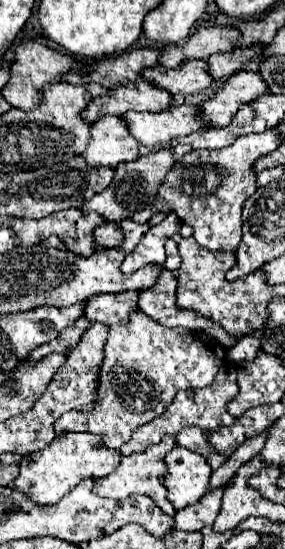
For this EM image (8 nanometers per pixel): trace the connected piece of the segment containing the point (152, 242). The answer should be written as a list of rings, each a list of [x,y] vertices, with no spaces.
[[[168,213],[162,223],[150,227],[150,231],[144,235],[144,239],[136,245],[136,249],[130,255],[126,255],[126,259],[122,263],[122,271],[132,273],[148,263],[162,265],[166,259],[164,243],[166,243],[166,239],[170,239],[174,233],[180,231],[180,225],[182,223],[176,217],[176,213]]]

